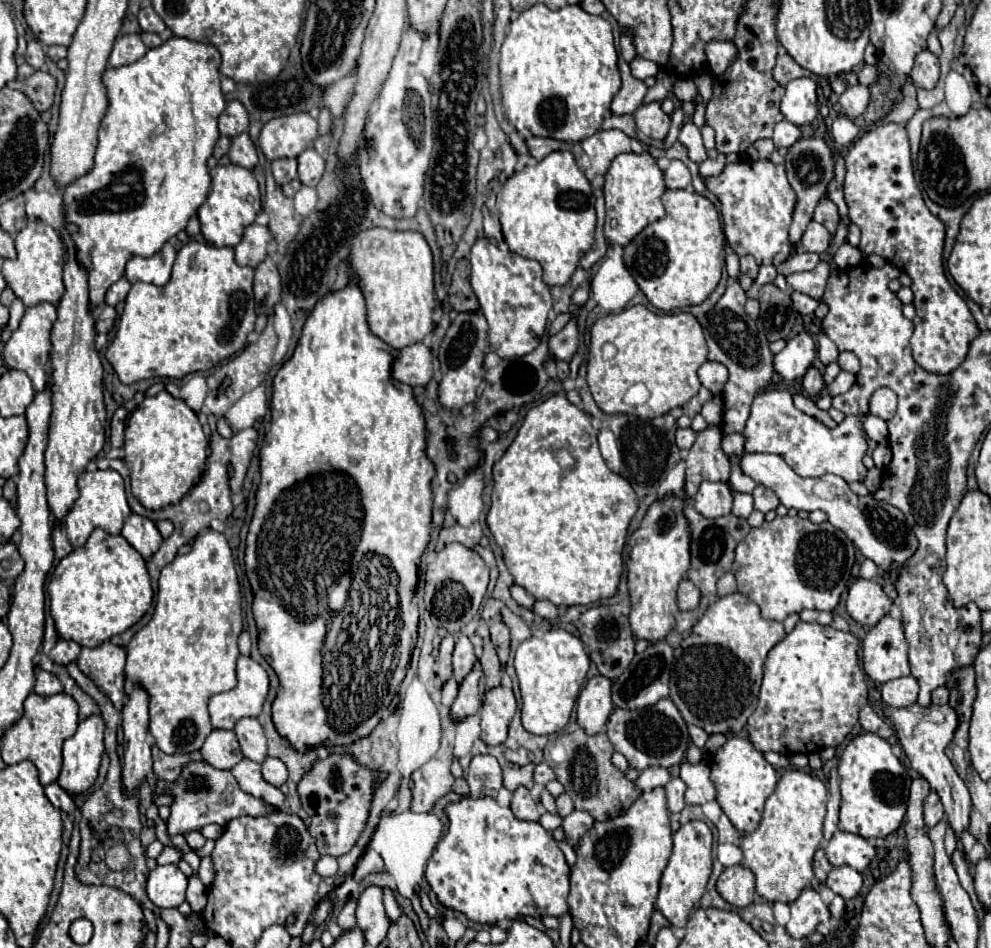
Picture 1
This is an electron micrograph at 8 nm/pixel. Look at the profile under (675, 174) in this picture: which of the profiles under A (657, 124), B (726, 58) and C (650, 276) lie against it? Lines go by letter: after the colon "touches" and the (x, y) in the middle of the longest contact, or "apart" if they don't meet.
A: apart
B: apart
C: touches (676, 189)

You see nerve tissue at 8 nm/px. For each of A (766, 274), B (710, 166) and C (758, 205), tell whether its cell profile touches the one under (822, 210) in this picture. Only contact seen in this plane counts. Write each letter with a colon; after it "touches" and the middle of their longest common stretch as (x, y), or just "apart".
A: apart
B: apart
C: apart

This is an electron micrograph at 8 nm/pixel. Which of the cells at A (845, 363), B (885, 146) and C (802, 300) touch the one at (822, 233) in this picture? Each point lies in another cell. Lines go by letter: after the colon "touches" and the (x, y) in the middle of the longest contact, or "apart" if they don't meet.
A: apart
B: apart
C: apart

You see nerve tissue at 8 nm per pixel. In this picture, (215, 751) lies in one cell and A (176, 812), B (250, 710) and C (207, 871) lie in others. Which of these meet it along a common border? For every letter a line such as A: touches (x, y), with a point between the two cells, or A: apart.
A: touches (214, 766)
B: touches (223, 728)
C: apart

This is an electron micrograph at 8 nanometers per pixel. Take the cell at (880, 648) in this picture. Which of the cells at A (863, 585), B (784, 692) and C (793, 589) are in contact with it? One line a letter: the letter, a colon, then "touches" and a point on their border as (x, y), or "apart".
A: touches (880, 618)
B: touches (860, 663)
C: apart

